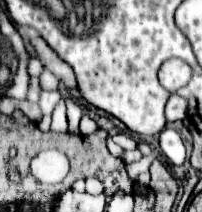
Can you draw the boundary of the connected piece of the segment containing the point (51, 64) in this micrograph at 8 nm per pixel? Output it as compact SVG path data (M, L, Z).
M30 36L30 44L32 44L32 48L34 48L34 52L36 52L36 56L42 60L42 64L44 64L44 68L46 70L50 70L66 88L76 88L76 82L72 80L72 70L70 70L70 66L66 66L66 62L62 62L56 54L54 54L54 50L50 50L48 46L46 46L46 42L40 38L40 36Z

